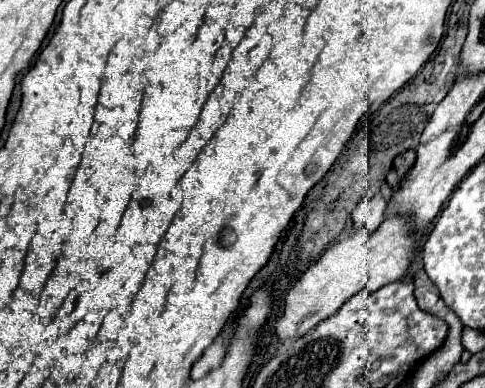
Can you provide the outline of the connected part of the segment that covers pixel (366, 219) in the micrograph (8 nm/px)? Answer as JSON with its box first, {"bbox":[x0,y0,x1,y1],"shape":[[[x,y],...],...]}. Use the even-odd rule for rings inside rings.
{"bbox":[351,194,387,232],"shape":[[[380,194],[375,198],[363,198],[351,215],[354,226],[357,230],[365,228],[374,232],[385,220],[386,206],[387,202]]]}

